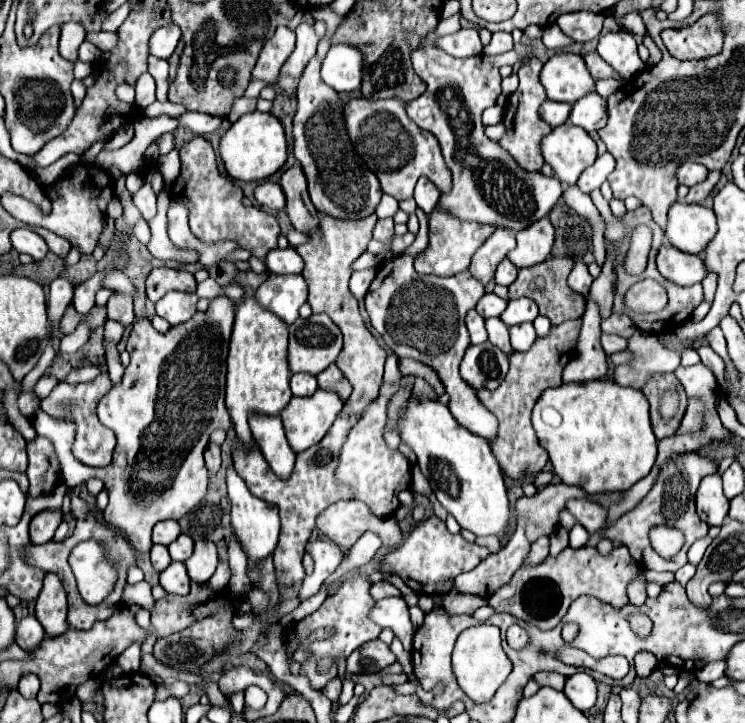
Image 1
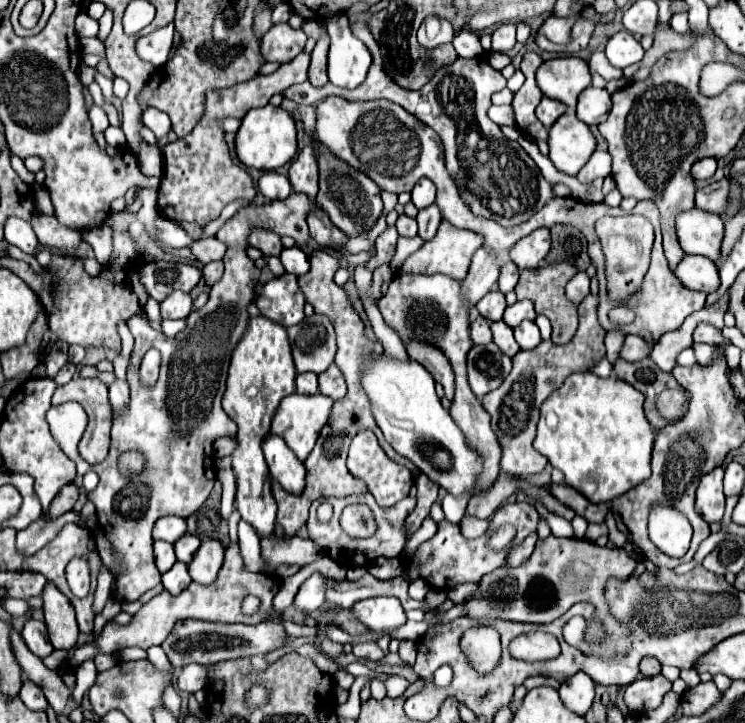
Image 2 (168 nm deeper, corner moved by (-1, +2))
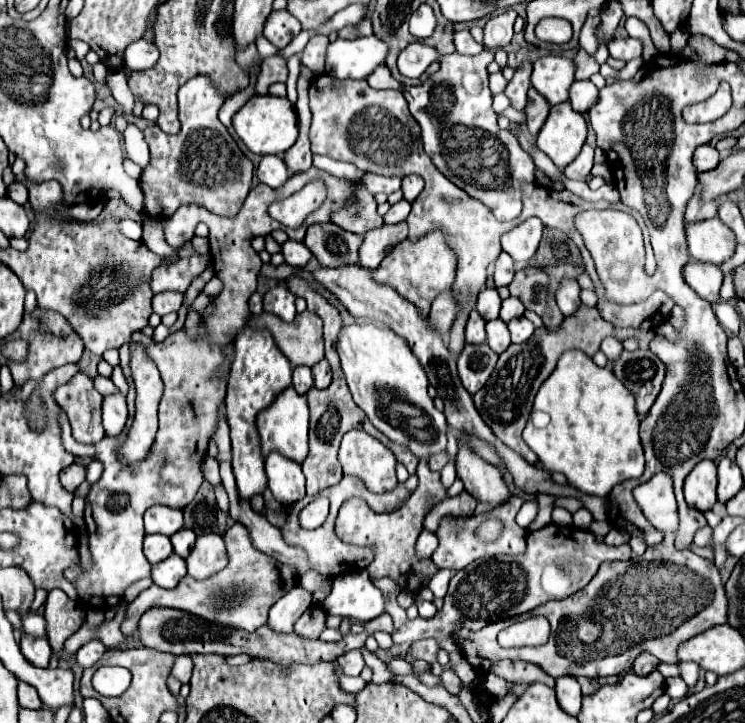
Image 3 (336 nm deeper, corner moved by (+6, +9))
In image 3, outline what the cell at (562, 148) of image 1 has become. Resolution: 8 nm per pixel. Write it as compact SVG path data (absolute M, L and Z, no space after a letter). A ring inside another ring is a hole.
M571 103L551 107L551 113L537 135L537 147L557 165L567 167L581 151L587 139L587 123L575 113Z

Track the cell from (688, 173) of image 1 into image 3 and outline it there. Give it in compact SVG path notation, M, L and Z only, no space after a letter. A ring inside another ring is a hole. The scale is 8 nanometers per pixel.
M701 145L701 147L695 149L693 163L695 163L697 173L711 171L711 169L715 169L717 163L719 163L719 153L717 153L717 149L711 147L711 145Z

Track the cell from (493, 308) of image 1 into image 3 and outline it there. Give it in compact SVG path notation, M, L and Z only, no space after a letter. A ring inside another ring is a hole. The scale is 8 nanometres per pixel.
M481 289L479 291L475 309L479 311L479 315L483 315L485 321L497 319L499 317L499 307L501 307L501 297L499 297L497 289Z

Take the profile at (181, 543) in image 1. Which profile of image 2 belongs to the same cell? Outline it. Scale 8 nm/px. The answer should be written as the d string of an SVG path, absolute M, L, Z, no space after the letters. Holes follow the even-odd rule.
M184 534L184 536L174 544L174 548L176 548L176 558L178 558L180 562L184 562L184 564L190 564L192 558L194 558L194 554L196 554L196 550L198 550L198 546L200 546L200 540L198 540L196 536Z

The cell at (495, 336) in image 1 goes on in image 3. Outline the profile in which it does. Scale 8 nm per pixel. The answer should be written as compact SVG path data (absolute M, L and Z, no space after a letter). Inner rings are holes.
M501 319L487 321L487 343L495 353L503 353L511 345L509 329L507 329L505 321L501 321Z

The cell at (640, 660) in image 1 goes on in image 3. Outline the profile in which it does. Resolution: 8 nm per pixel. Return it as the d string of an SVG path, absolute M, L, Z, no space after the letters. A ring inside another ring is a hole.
M641 653L637 659L635 659L635 663L633 663L633 671L637 673L637 675L649 675L651 671L655 671L657 669L657 659L651 655L651 653Z

